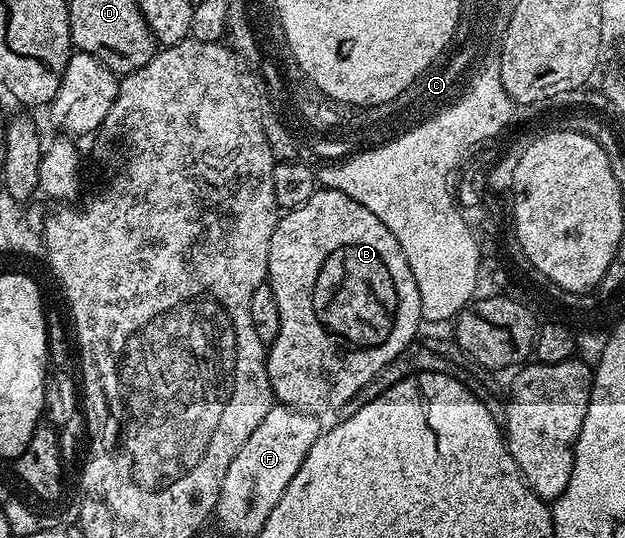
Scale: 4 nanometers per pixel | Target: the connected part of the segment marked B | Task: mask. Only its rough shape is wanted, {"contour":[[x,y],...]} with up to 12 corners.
{"contour":[[341,191],[277,218],[268,384],[343,409],[414,343],[394,233]]}

